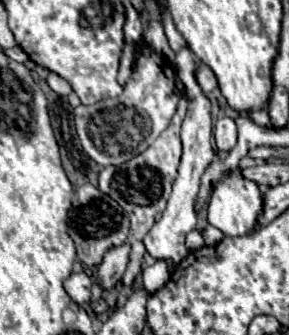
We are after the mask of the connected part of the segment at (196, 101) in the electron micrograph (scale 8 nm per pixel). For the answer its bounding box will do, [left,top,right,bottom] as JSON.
[144,48,216,264]

